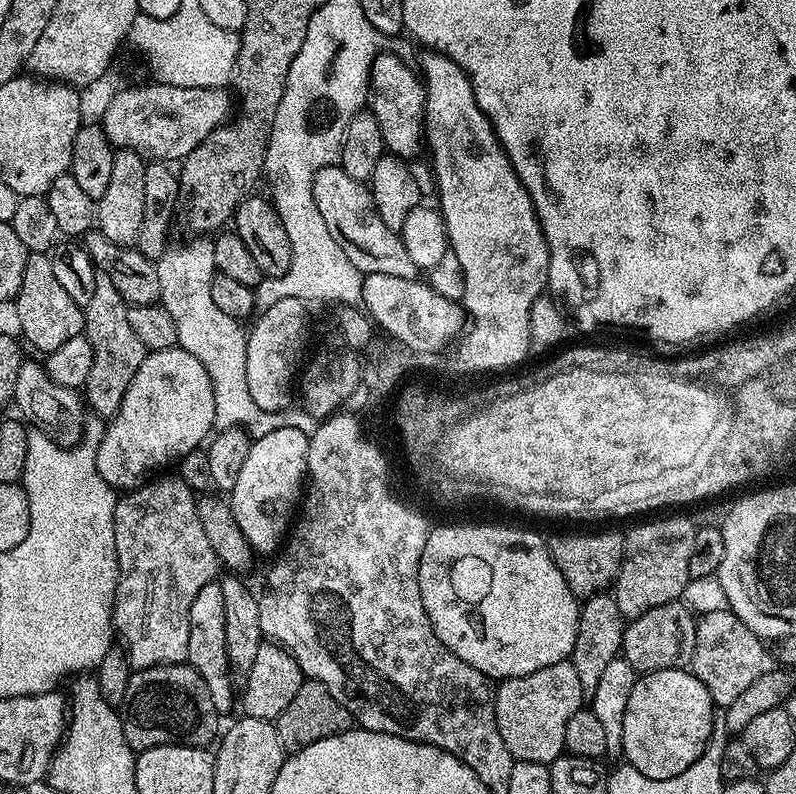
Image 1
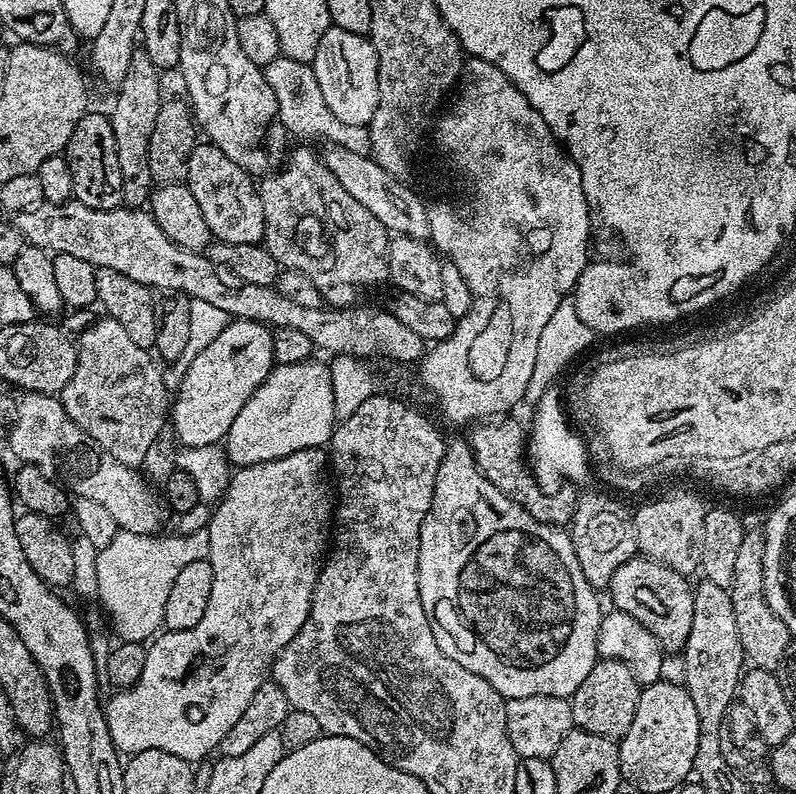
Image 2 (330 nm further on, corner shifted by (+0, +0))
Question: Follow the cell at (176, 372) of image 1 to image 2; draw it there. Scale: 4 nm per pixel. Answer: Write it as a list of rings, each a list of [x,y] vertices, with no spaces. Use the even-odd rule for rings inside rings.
[[[233,319],[190,361],[184,372],[184,381],[180,389],[175,389],[171,401],[170,428],[185,444],[188,450],[208,450],[227,437],[234,418],[246,406],[246,402],[262,386],[274,367],[273,329],[266,324],[253,320]]]

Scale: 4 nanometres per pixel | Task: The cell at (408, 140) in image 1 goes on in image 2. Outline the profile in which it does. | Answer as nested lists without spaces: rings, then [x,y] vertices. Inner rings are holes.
[[[330,26],[326,34],[322,34],[318,54],[311,65],[322,96],[334,116],[342,118],[342,122],[350,122],[350,126],[371,125],[380,105],[380,60],[371,39]]]

